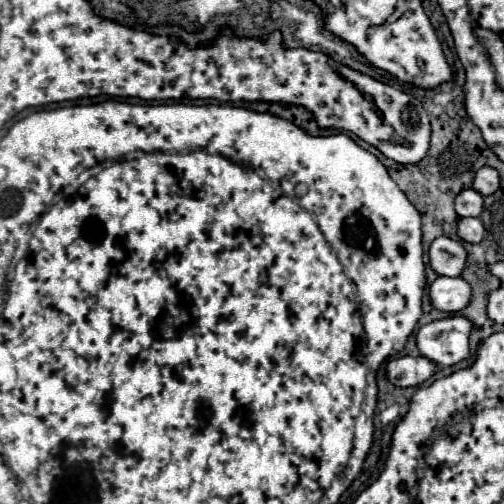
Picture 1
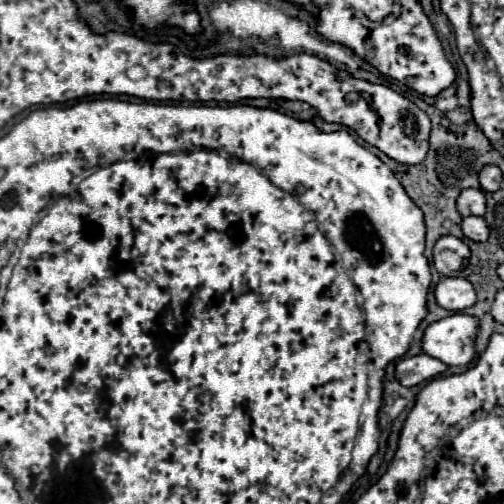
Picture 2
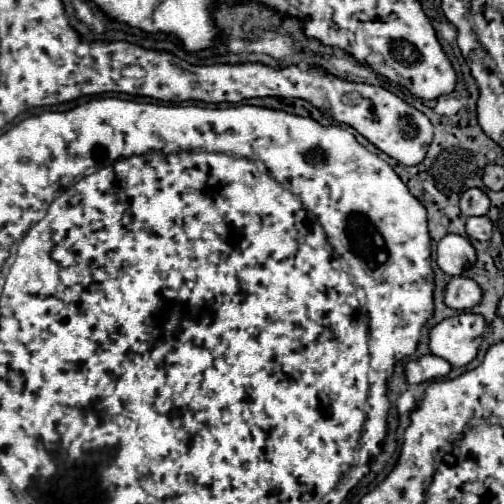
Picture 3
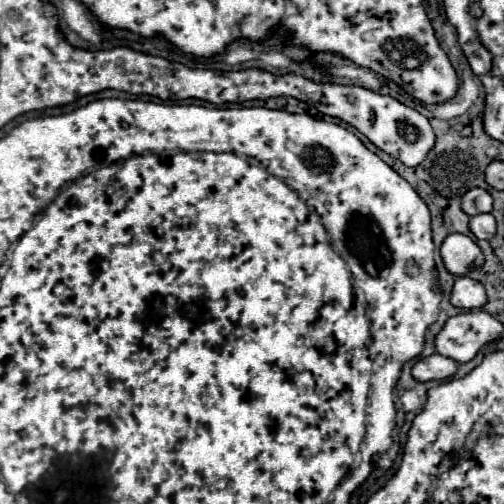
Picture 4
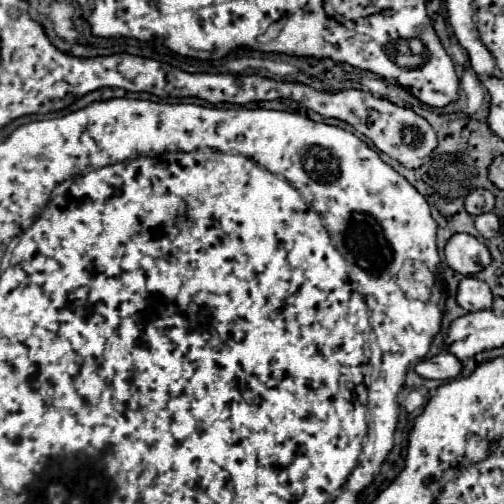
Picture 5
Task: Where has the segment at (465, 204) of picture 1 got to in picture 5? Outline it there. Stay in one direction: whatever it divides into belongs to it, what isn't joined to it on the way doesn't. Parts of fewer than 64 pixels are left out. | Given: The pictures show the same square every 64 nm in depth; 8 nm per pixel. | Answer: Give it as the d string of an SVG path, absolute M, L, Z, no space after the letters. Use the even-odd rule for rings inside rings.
M476 188L476 190L472 190L466 196L464 208L472 216L478 216L478 214L484 214L484 212L492 212L492 208L494 208L494 194L488 192L488 190Z

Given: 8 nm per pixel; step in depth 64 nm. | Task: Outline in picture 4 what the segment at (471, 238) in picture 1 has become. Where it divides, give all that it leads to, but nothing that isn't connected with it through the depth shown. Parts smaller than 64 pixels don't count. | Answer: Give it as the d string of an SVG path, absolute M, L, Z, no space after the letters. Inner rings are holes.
M480 214L470 218L470 230L478 240L492 240L496 234L496 222L490 214Z

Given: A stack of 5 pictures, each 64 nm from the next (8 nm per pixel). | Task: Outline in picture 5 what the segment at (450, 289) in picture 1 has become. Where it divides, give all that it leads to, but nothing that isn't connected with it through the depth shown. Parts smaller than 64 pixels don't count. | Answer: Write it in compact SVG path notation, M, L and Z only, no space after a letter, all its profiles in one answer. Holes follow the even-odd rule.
M466 276L458 284L456 302L458 302L458 306L462 306L468 312L478 312L478 310L492 306L492 292L486 282Z

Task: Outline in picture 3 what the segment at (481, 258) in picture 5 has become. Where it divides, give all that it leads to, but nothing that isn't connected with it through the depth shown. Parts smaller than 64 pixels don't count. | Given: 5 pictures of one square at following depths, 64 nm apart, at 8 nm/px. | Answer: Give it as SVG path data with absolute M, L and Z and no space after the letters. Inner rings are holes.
M448 234L438 242L436 264L448 276L460 276L470 264L476 262L476 252L468 238Z

